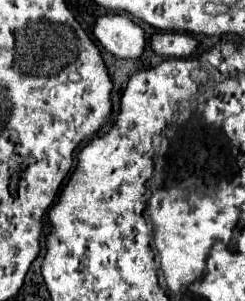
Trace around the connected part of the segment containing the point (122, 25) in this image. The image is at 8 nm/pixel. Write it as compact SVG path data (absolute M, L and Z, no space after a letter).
M101 16L93 26L99 44L117 58L139 58L145 50L145 32L127 16Z

